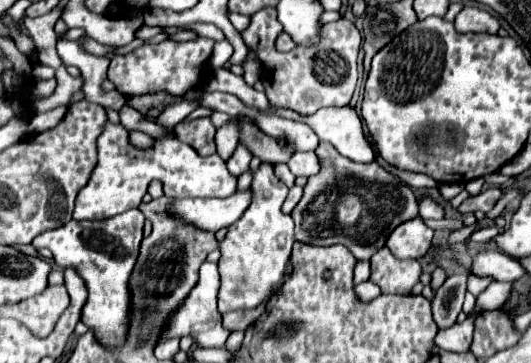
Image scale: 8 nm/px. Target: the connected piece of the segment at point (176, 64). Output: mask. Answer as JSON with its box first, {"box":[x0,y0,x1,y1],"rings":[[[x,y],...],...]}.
{"box":[108,39,214,95],"rings":[[[196,39],[196,41],[162,41],[162,43],[146,43],[126,55],[114,55],[108,67],[108,79],[116,85],[122,95],[140,95],[154,91],[168,91],[174,95],[182,95],[188,89],[200,87],[200,67],[210,59],[214,41],[212,39]]]}

